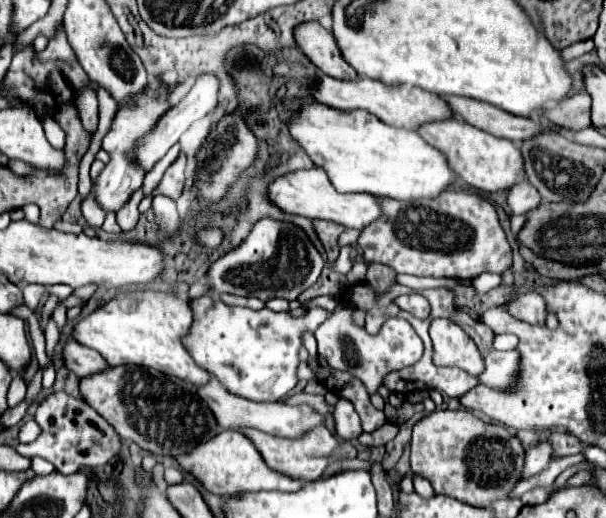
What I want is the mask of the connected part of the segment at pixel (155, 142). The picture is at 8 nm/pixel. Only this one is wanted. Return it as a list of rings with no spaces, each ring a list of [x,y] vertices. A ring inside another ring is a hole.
[[[201,74],[195,82],[195,86],[191,88],[191,92],[177,104],[171,108],[171,112],[167,112],[167,116],[163,116],[163,120],[159,120],[159,126],[155,126],[155,132],[151,132],[151,136],[147,136],[147,140],[143,144],[139,144],[139,148],[135,148],[135,160],[139,160],[139,164],[143,164],[145,170],[151,170],[153,164],[165,156],[165,152],[179,142],[181,134],[195,122],[201,120],[207,112],[211,112],[219,102],[219,78],[215,74]]]

